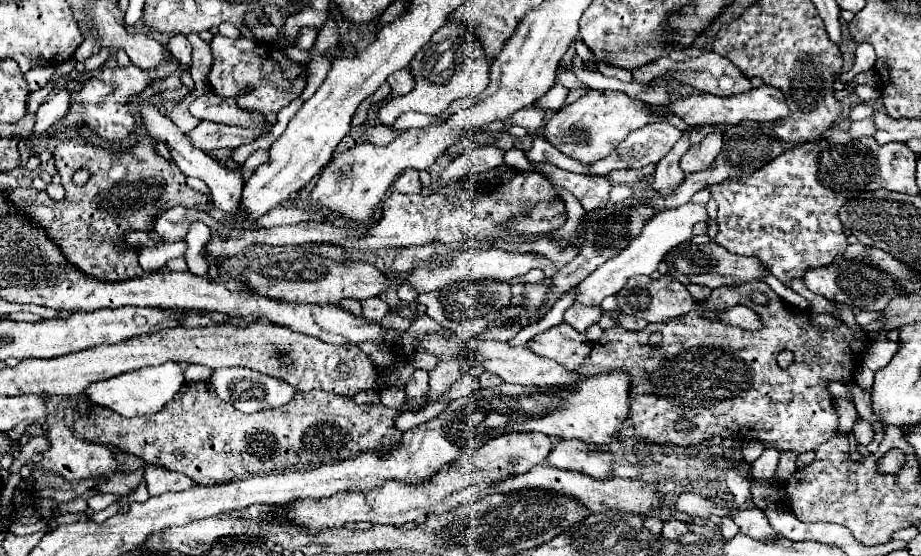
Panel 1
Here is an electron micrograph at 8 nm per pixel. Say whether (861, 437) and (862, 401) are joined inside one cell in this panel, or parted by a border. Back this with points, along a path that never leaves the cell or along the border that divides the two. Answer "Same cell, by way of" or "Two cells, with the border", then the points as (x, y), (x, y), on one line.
Two cells, with the border (859, 418), (869, 421), (869, 423), (871, 423), (873, 425), (873, 428), (875, 429), (873, 442), (866, 446)

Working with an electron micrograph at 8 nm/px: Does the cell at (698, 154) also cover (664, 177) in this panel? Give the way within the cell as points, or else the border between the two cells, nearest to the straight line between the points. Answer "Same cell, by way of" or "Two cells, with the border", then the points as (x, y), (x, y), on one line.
Two cells, with the border (686, 175), (680, 169), (679, 162), (684, 153), (691, 147)

